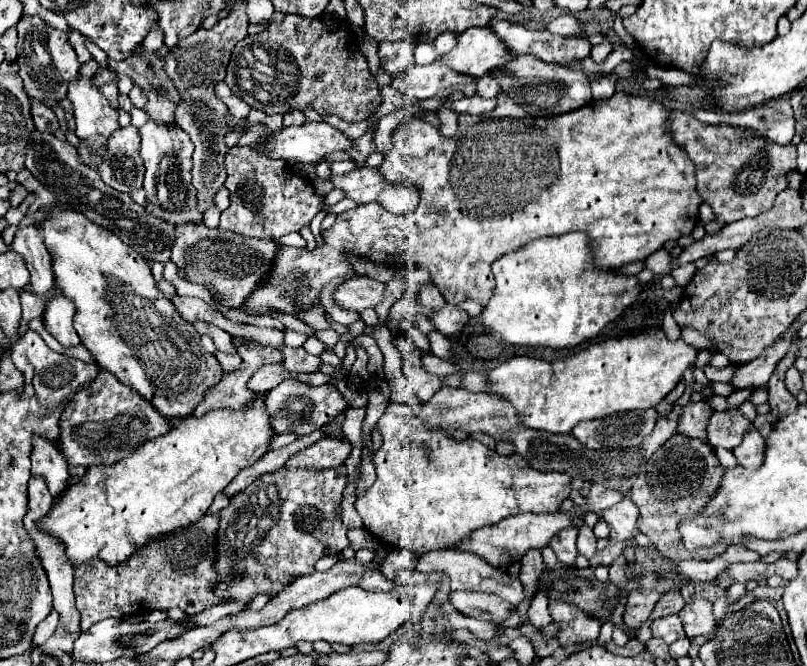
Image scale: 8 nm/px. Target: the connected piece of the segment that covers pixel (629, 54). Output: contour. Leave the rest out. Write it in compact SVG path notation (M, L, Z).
M623 42L617 44L613 48L613 52L607 56L607 60L603 64L595 64L591 58L583 60L583 70L591 72L591 74L605 74L605 72L613 72L621 62L633 62L635 60L635 50L631 50L629 46L625 46Z

